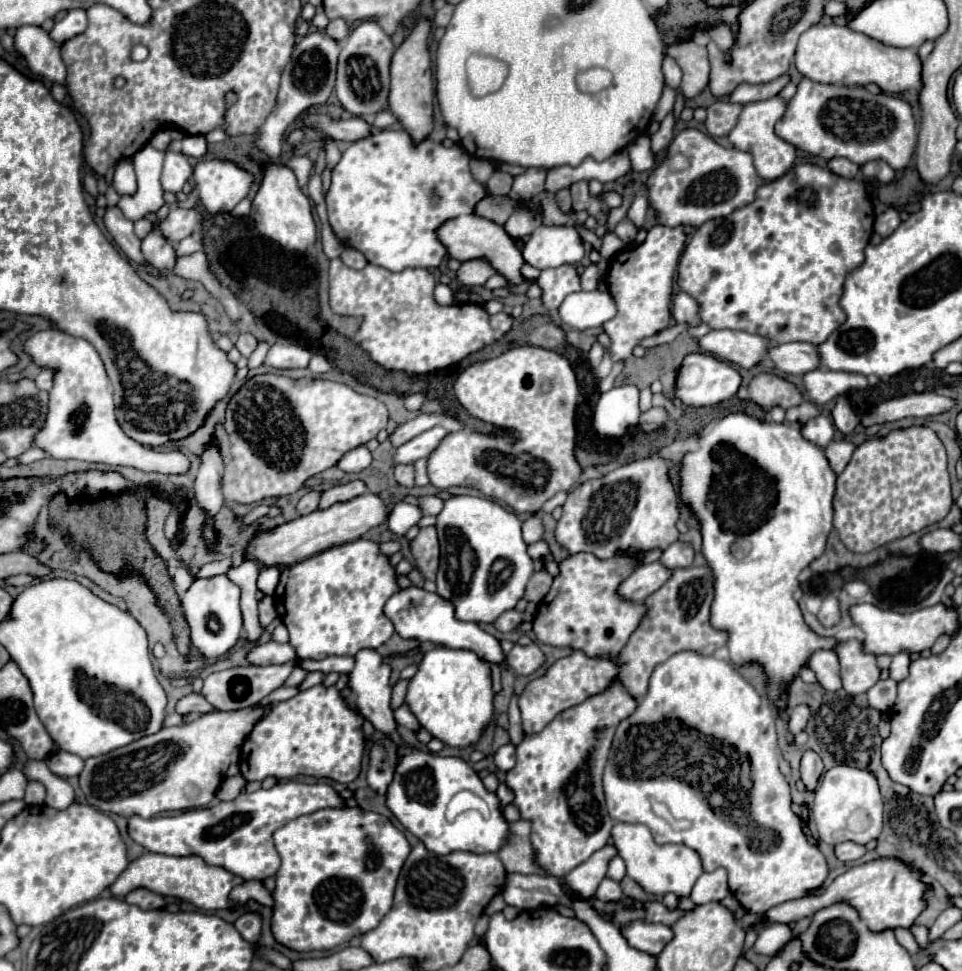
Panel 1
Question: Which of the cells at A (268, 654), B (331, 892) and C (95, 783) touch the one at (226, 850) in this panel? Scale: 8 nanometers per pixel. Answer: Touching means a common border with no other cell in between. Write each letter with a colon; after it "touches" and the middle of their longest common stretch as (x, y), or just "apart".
A: apart
B: touches (290, 821)
C: touches (144, 817)

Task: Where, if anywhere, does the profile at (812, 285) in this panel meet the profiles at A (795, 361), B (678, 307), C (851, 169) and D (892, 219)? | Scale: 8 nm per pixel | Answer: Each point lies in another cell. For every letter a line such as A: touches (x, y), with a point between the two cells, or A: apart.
A: touches (796, 341)
B: touches (696, 302)
C: touches (848, 177)
D: touches (873, 223)

